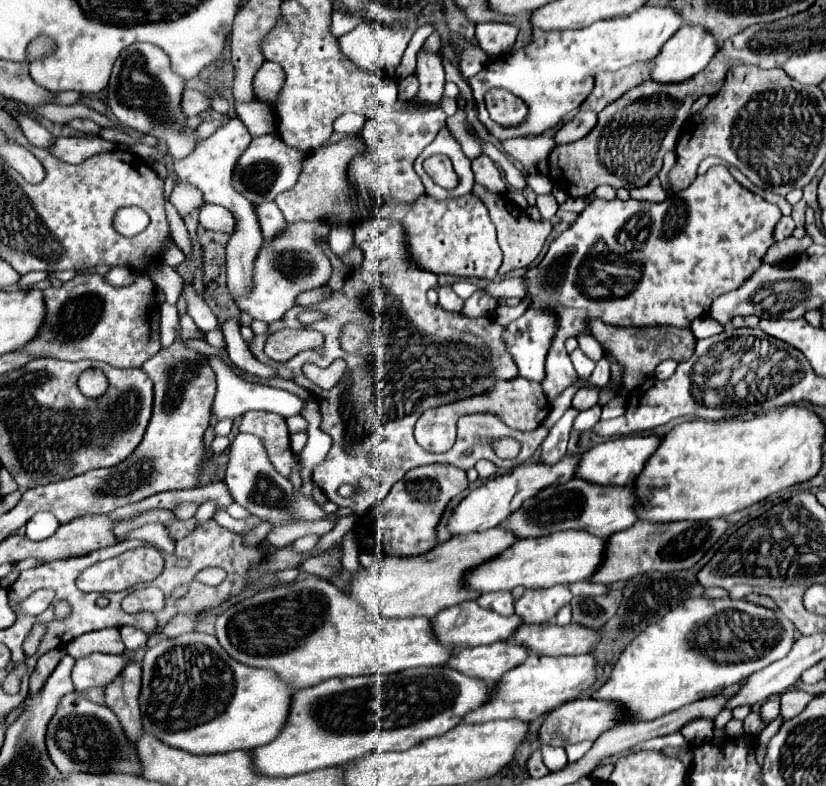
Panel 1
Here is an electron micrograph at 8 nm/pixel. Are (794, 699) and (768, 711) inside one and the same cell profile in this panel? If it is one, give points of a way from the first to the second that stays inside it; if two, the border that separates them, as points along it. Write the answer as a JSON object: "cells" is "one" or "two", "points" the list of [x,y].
{"cells":"two","points":[[778,697],[780,701],[780,712]]}

